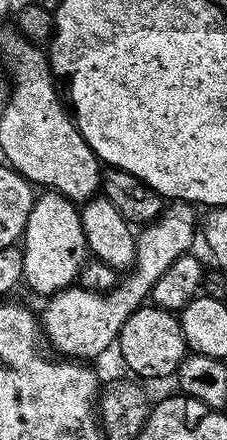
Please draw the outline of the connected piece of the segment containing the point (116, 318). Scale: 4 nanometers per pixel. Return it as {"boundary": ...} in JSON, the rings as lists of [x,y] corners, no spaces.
{"boundary":[[[174,202],[158,219],[145,225],[137,233],[138,249],[132,267],[117,281],[111,292],[84,290],[79,286],[55,292],[45,301],[46,309],[40,312],[40,323],[45,339],[55,348],[57,355],[79,362],[94,362],[101,352],[115,347],[124,322],[137,308],[147,303],[154,283],[168,269],[175,267],[178,260],[194,244],[196,236],[195,209],[185,202]]]}

